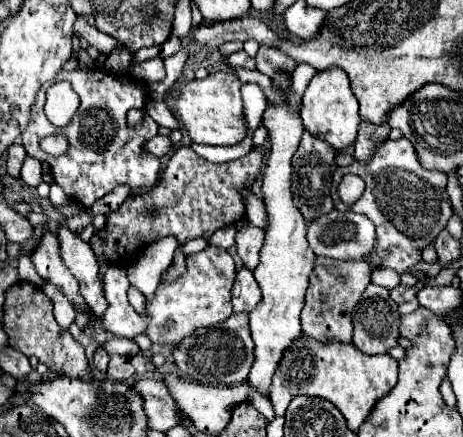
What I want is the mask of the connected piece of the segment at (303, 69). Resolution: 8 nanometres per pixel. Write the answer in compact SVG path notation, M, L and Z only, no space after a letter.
M298 64L294 74L292 74L292 88L290 88L290 108L294 112L300 110L300 100L302 100L302 94L308 86L308 82L312 80L312 76L316 74L316 68L308 66L308 64Z

